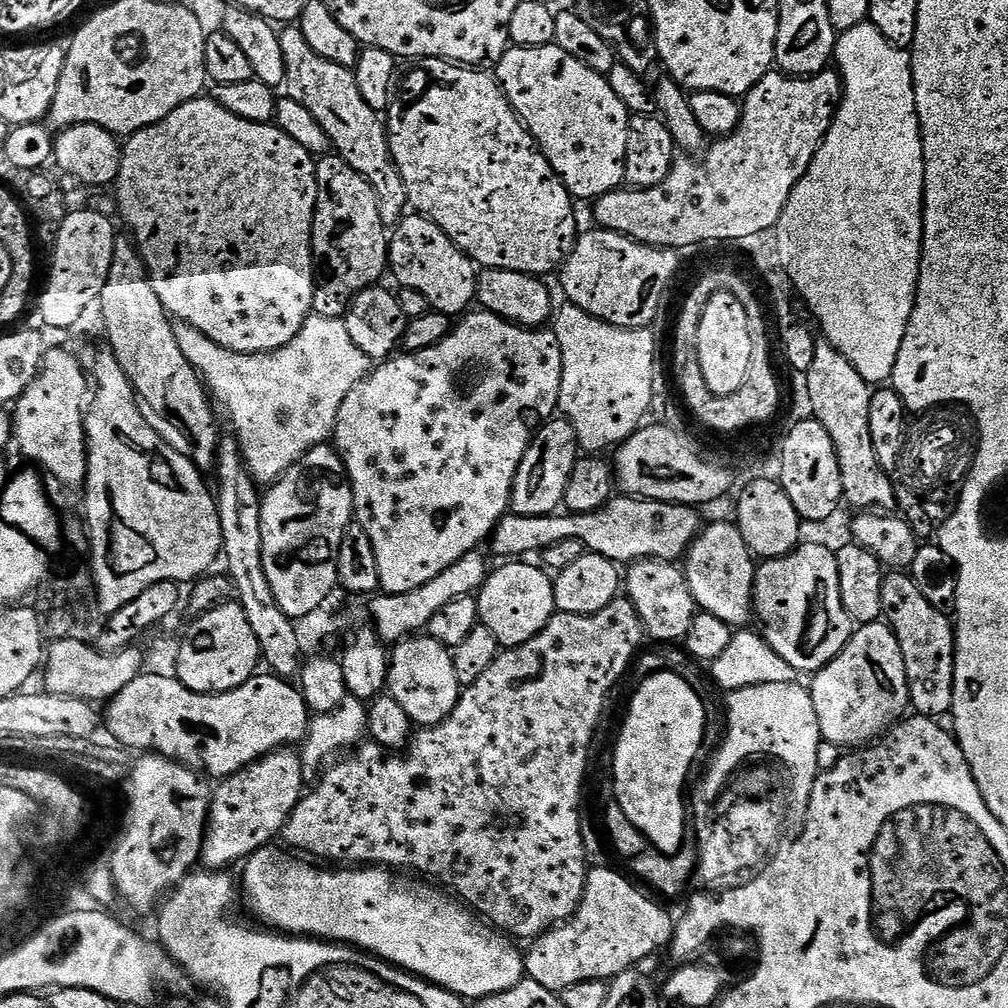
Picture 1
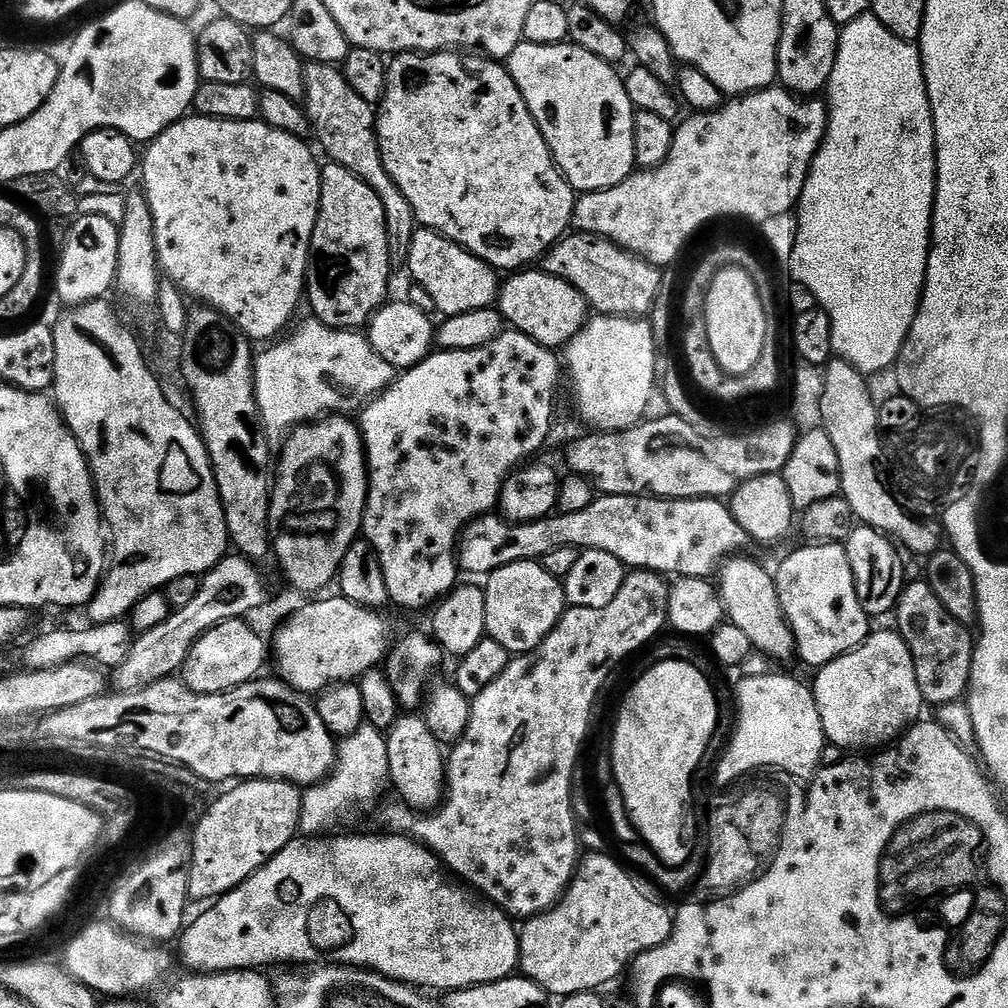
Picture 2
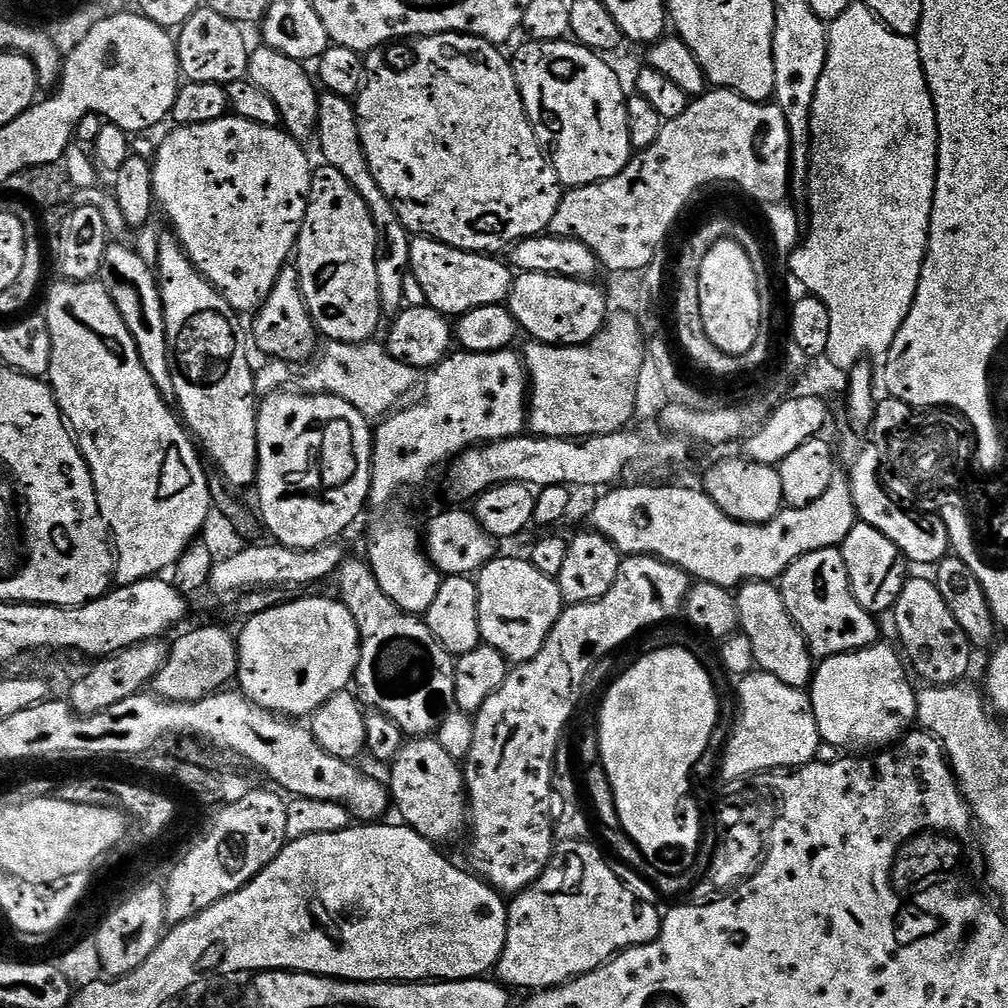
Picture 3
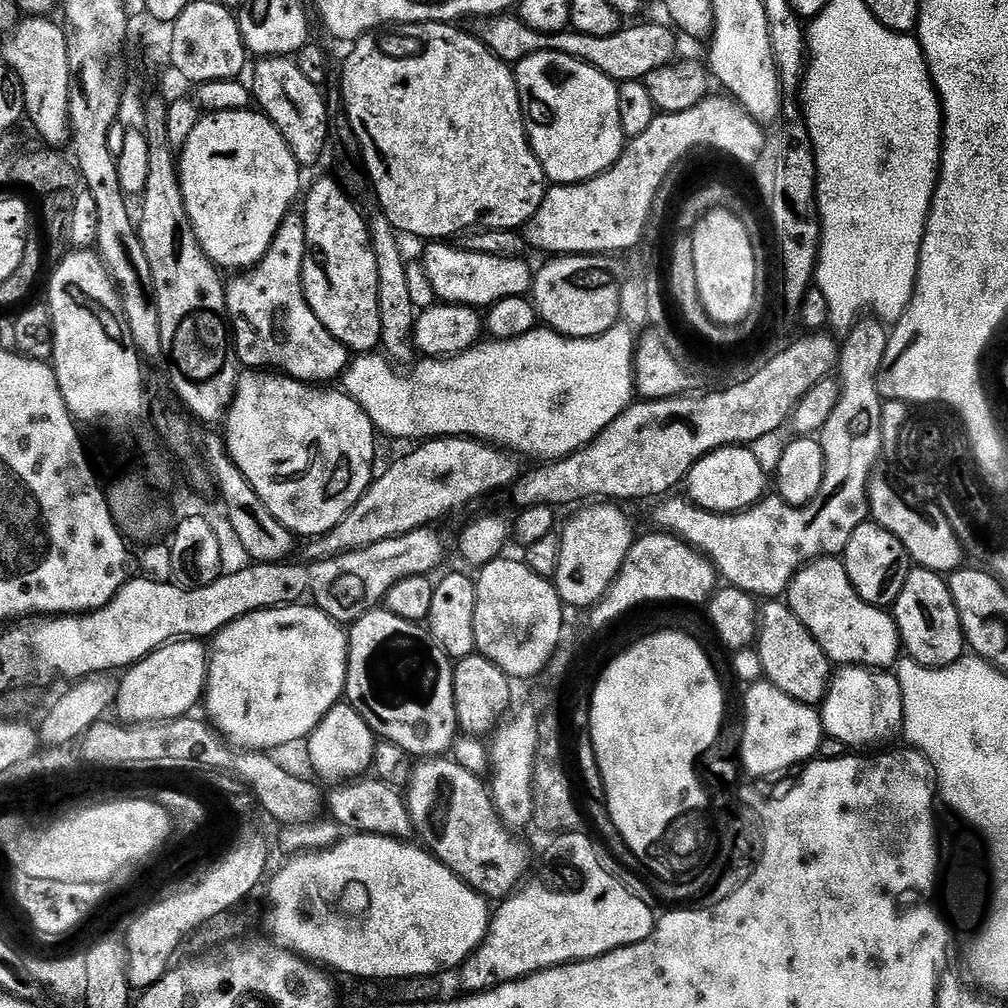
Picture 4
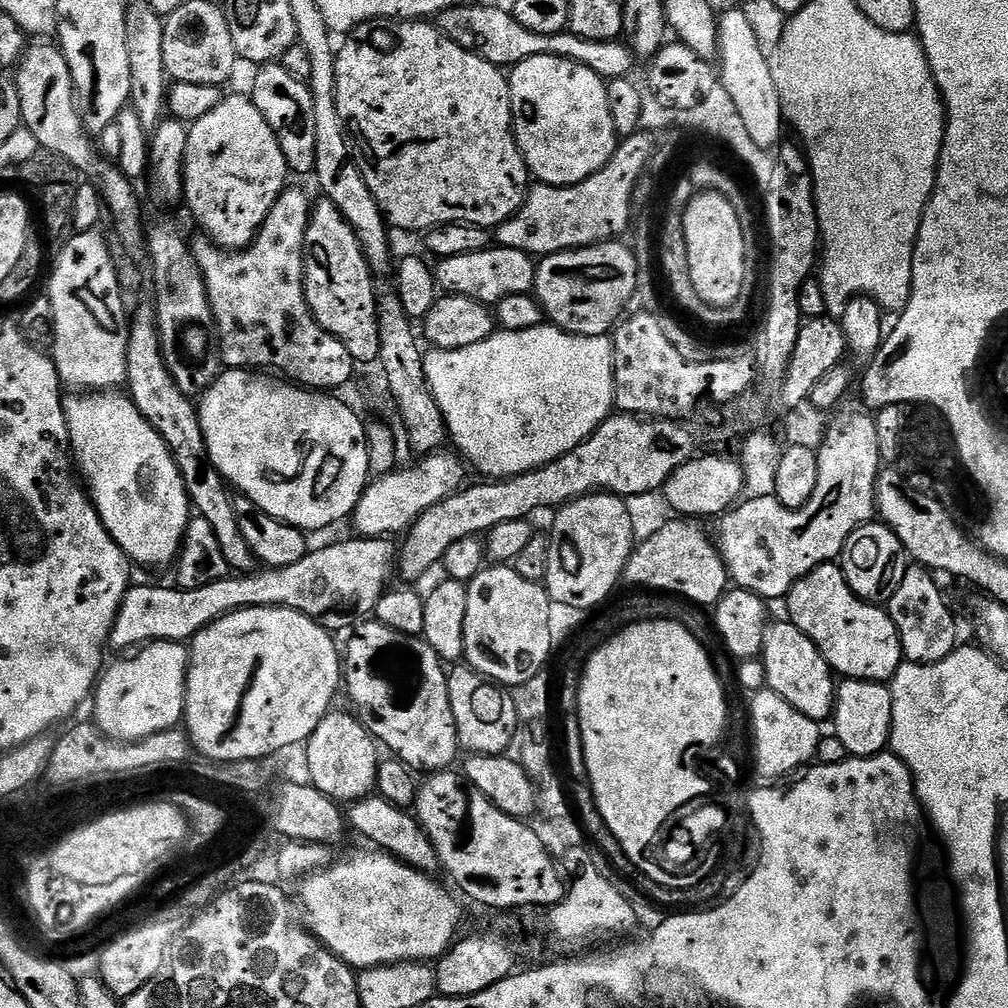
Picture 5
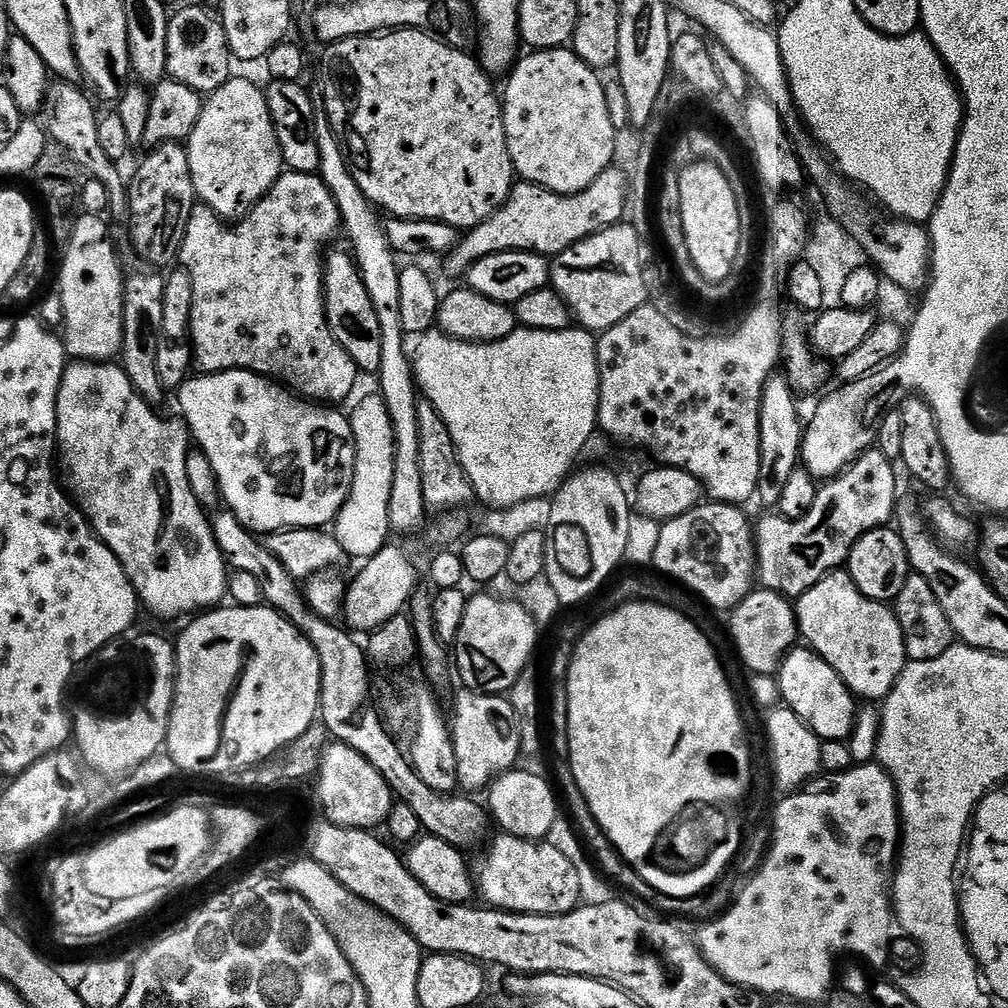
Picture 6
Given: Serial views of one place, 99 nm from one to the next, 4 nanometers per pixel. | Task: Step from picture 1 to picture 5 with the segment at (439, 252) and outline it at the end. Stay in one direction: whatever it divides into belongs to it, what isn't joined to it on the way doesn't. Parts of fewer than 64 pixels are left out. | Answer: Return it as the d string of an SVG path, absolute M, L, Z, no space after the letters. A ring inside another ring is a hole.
M489 246L486 250L474 254L445 256L435 265L434 271L437 285L445 293L469 296L482 304L495 306L502 298L510 298L523 292L531 293L536 286L536 265L537 261L524 252L513 248Z

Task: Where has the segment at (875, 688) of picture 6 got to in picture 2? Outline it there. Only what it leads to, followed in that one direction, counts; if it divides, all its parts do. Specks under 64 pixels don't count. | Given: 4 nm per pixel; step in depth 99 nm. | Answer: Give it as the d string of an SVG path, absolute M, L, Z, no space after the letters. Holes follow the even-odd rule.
M812 542L807 545L809 548L800 548L797 552L792 552L784 561L780 564L780 569L775 569L774 579L776 582L776 594L778 596L778 602L780 603L781 610L784 612L784 618L788 622L788 626L793 634L793 640L796 643L796 656L798 660L801 660L804 664L809 664L812 670L819 670L824 667L825 664L836 660L839 656L844 656L847 652L852 652L859 644L863 644L870 635L870 617L862 610L862 606L858 602L856 597L856 591L854 590L854 574L850 570L850 562L846 558L844 553L843 543L840 542Z

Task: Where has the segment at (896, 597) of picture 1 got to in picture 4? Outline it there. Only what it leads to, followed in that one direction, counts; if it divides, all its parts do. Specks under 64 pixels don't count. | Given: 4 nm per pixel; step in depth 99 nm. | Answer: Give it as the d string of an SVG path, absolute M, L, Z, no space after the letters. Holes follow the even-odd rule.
M913 567L902 586L902 594L896 599L894 619L903 651L924 668L945 668L965 655L964 627L948 589L948 581L941 573Z

